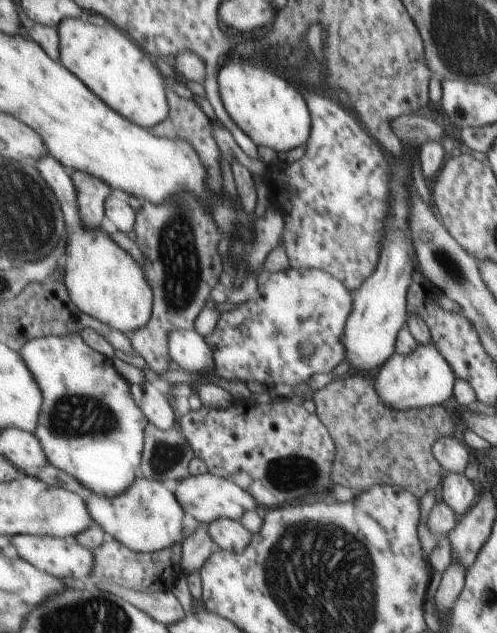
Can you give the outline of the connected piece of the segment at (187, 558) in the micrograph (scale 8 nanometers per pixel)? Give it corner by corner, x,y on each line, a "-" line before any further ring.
202,525
195,529
181,544
182,558
179,560
179,565
184,576
196,572
214,549
214,544

